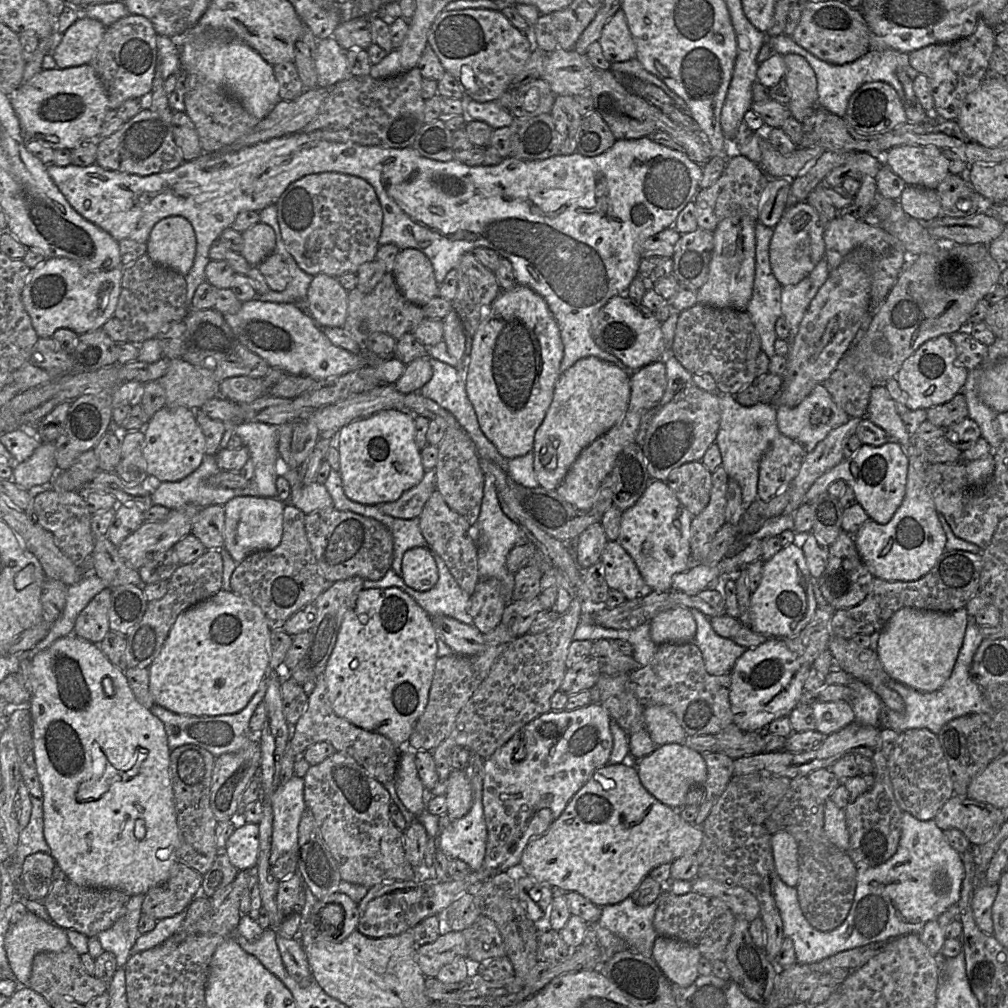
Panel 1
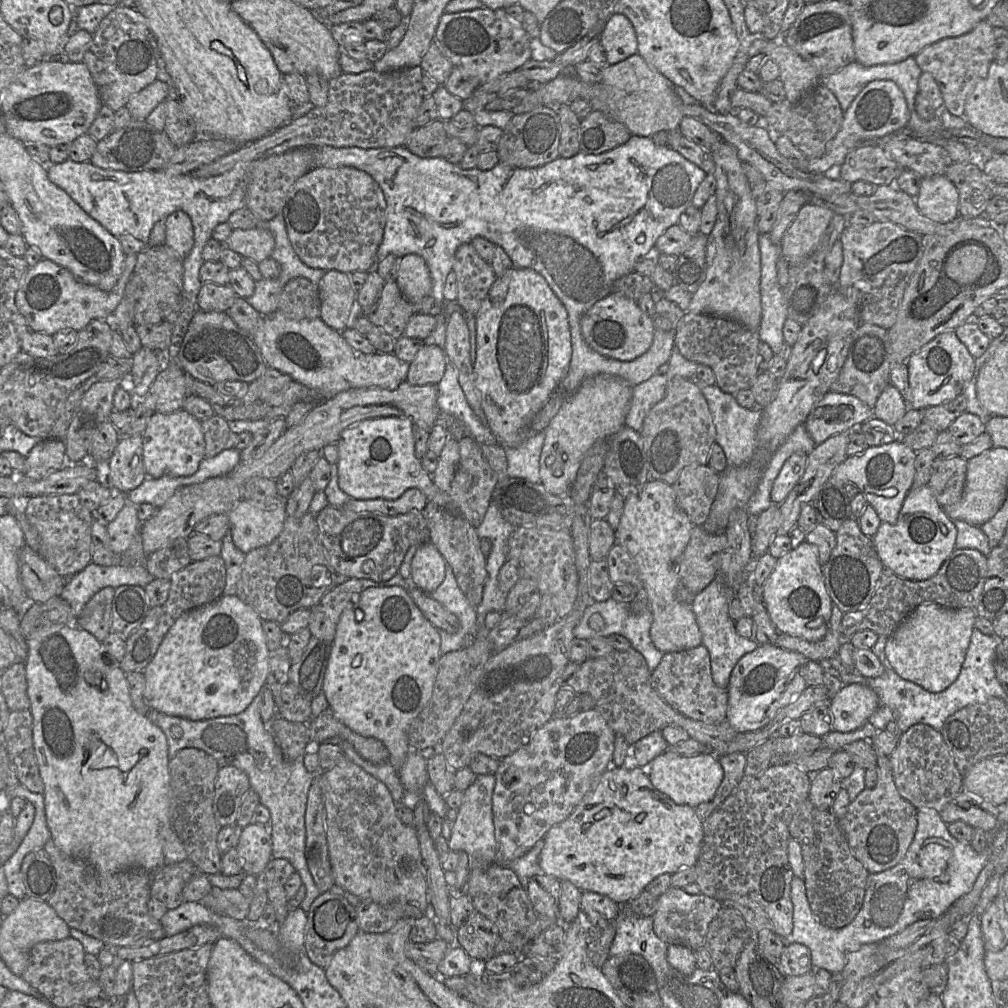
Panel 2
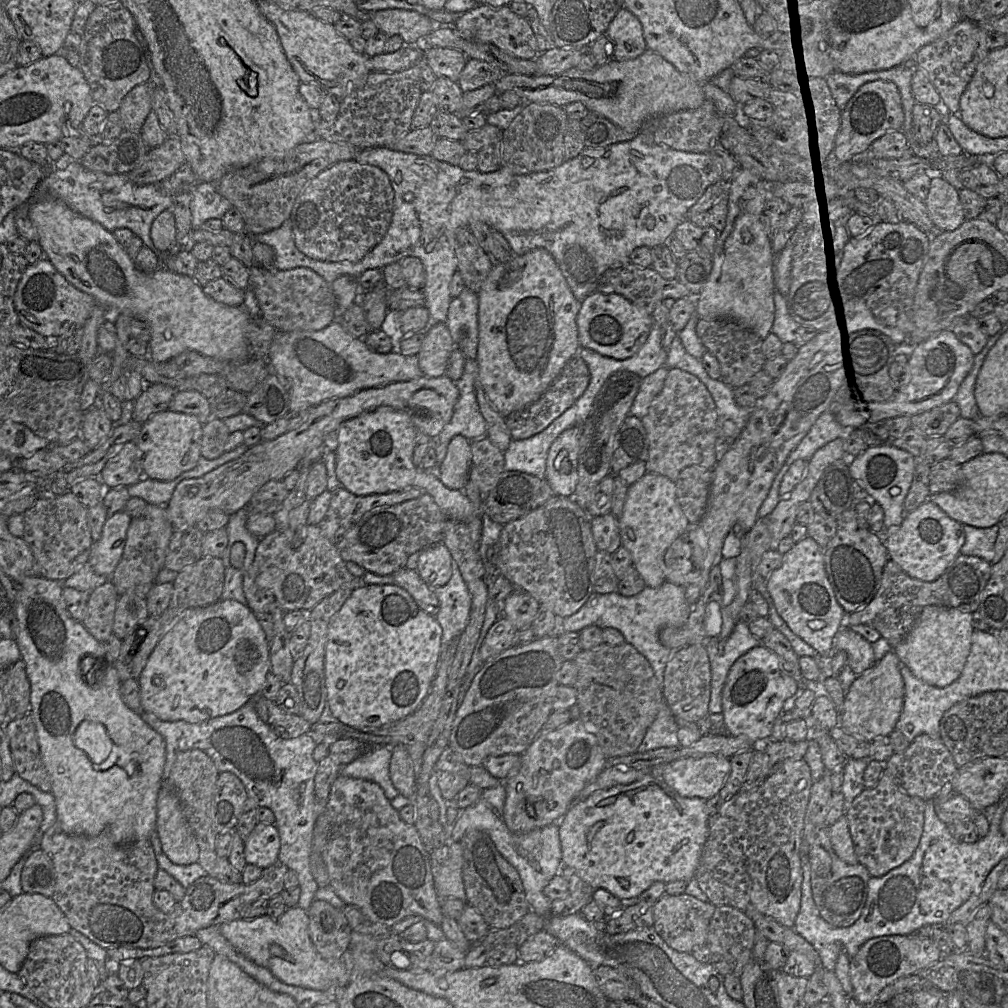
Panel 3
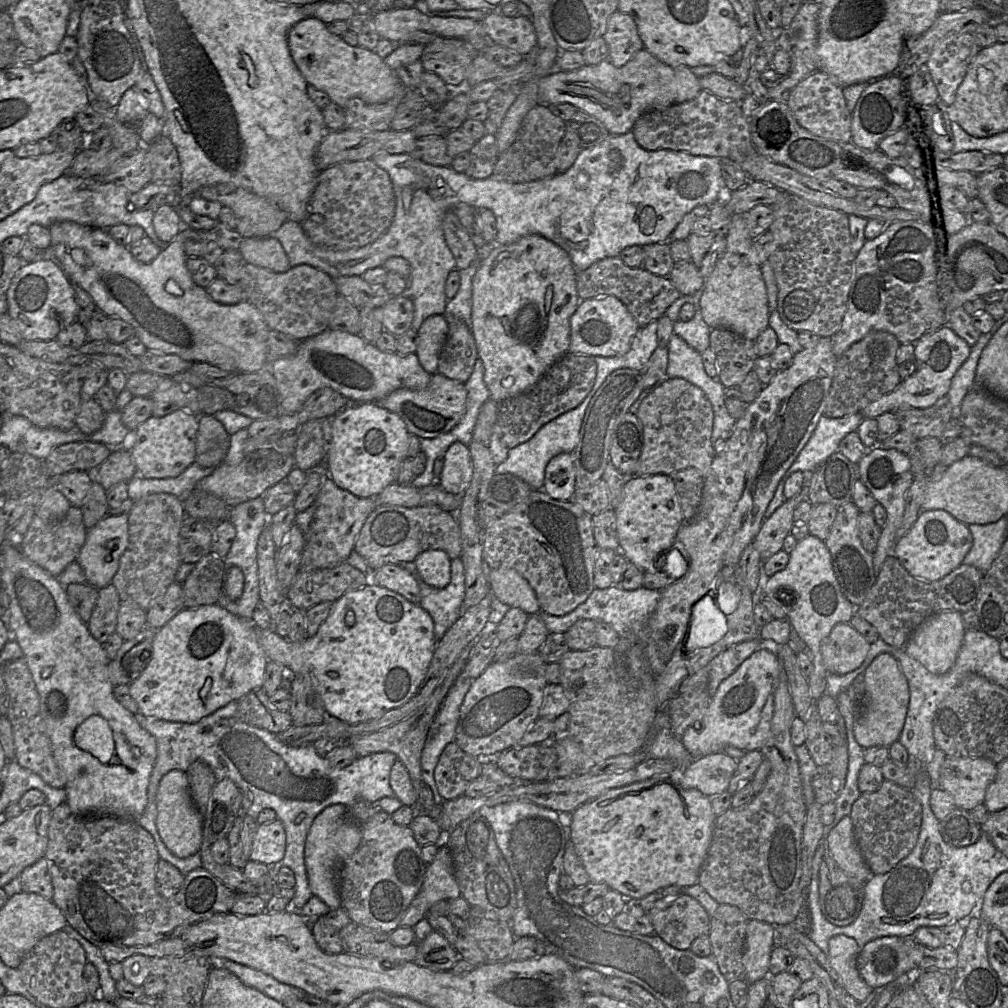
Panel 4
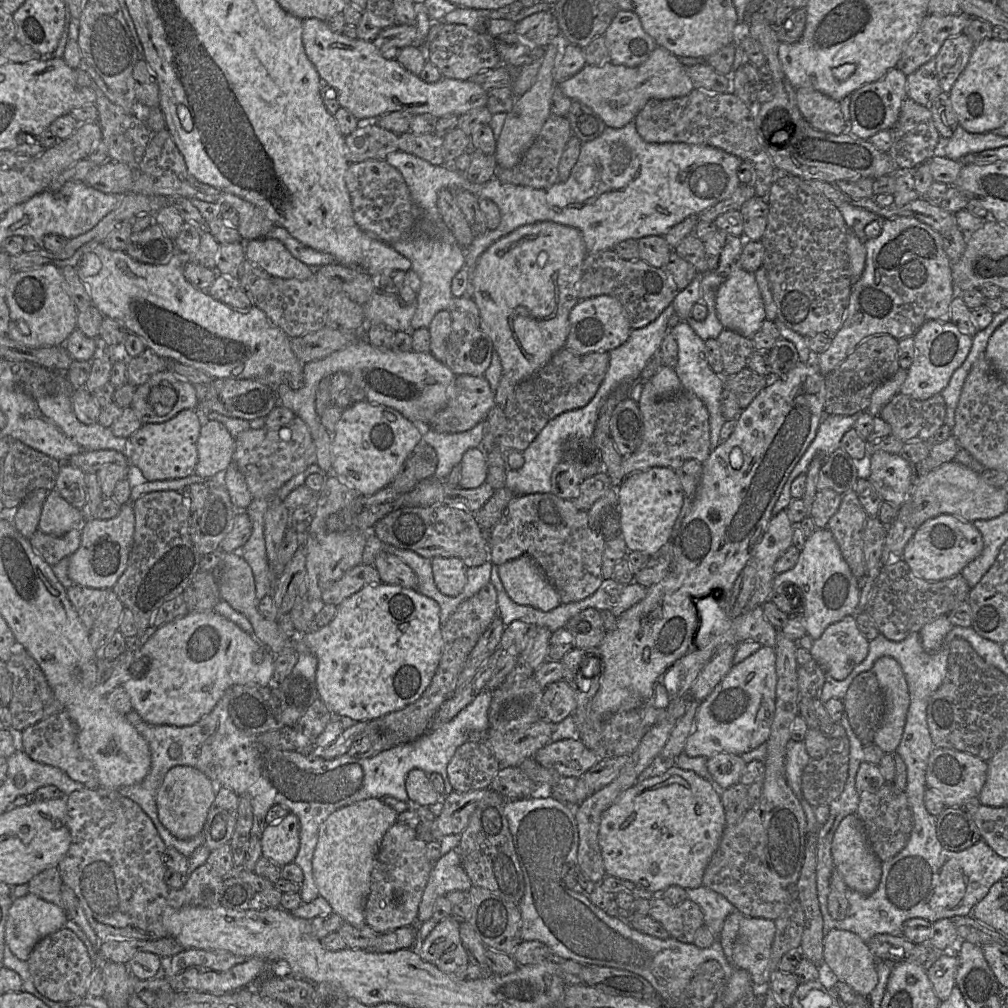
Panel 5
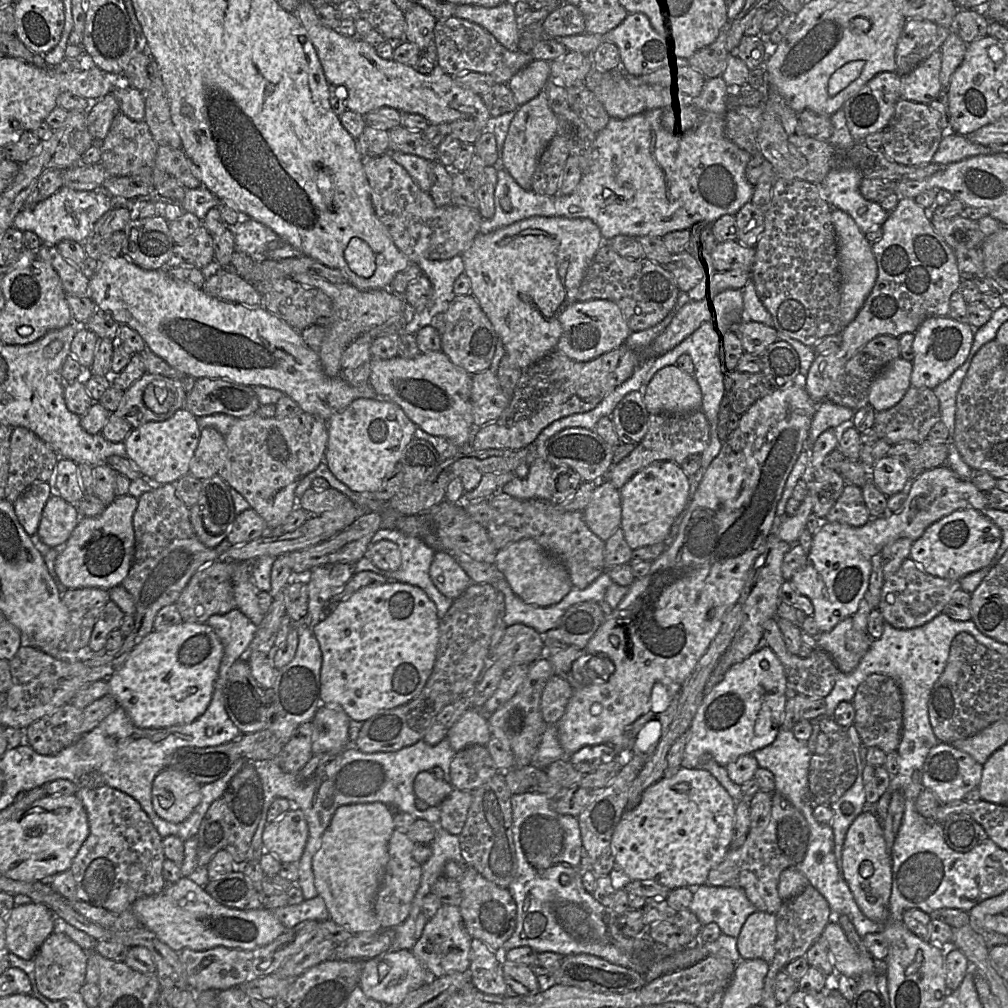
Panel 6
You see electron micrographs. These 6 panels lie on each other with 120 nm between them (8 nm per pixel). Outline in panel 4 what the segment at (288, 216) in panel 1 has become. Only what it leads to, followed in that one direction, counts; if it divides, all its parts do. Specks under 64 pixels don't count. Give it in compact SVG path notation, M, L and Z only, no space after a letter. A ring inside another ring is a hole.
M371 159L343 162L319 172L317 184L301 227L317 246L336 251L360 248L377 240L389 228L395 215L396 197L389 174Z

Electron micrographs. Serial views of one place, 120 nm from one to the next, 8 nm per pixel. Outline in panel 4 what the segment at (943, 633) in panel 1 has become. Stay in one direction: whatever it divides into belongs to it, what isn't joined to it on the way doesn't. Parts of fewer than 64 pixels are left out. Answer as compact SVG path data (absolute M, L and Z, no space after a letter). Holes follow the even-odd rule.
M942 611L927 617L910 635L904 646L906 653L920 662L930 673L941 675L954 664L965 633L962 613Z

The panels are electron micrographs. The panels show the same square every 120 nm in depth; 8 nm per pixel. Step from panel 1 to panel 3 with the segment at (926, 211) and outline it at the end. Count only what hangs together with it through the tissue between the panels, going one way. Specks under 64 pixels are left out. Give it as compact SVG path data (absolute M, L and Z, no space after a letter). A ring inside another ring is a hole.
M933 174L924 203L936 231L954 230L965 220L958 190L941 174Z

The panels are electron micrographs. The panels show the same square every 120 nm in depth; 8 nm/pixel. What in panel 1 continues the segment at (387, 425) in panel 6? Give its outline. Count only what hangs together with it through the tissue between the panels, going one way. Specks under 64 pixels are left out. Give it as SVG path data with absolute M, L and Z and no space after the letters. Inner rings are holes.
M383 410L343 426L338 432L338 450L344 493L349 499L362 504L379 506L396 501L403 492L416 486L425 473L421 453L415 442L414 415L406 411Z

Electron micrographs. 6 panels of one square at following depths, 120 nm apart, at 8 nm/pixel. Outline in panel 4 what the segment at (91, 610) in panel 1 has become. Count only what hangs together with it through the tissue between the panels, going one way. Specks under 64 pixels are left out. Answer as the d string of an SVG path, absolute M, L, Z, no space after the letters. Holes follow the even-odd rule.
M112 583L99 589L98 599L87 626L91 635L101 644L116 632L120 605L121 599Z

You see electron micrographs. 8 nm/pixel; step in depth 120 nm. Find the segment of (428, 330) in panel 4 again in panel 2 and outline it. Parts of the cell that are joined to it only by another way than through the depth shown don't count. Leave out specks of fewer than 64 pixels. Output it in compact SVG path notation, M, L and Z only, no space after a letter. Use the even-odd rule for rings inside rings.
M423 345L415 359L409 363L406 382L411 385L436 384L442 379L448 359L443 348Z

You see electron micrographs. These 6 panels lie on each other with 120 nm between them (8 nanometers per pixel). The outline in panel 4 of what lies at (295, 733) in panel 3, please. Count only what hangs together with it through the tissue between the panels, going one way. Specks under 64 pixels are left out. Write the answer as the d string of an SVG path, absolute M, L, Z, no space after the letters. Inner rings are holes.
M263 687L242 696L237 706L238 718L250 726L279 734L293 725L290 713L276 709Z

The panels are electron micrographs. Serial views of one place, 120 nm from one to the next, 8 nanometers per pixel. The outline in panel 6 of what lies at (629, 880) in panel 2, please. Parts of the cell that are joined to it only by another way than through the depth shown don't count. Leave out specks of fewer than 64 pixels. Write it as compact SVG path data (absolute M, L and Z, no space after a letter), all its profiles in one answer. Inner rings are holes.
M679 767L649 786L638 805L625 810L611 839L615 863L631 880L653 880L670 890L696 888L707 883L708 874L730 850L736 801L707 770Z

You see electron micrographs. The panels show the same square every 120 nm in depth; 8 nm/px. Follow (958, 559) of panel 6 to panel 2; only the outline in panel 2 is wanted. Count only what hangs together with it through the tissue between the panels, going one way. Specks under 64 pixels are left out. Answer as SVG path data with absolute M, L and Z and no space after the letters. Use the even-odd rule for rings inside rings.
M928 485L911 488L902 504L896 523L881 522L872 536L883 567L901 578L926 580L941 567L955 548L957 529L939 505Z

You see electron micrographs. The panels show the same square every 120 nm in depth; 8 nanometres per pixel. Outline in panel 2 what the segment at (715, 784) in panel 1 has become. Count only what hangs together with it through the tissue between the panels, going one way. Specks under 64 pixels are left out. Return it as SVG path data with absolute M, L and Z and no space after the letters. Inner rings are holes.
M734 752L718 757L723 768L723 779L711 800L714 807L720 806L744 777L746 753Z

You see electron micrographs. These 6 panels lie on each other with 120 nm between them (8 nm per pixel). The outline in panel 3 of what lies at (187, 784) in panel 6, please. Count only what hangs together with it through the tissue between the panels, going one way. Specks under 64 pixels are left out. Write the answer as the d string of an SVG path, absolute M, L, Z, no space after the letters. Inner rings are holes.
M165 782L157 800L156 831L165 855L177 865L198 862L199 845L181 808L178 797Z

